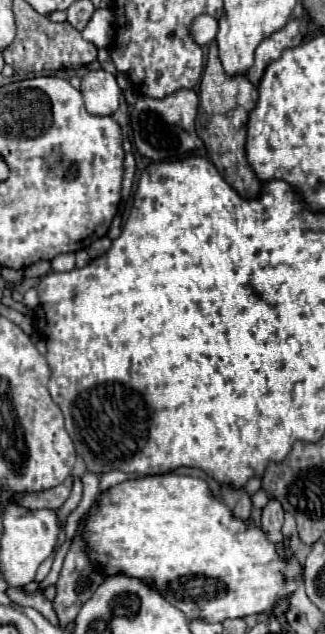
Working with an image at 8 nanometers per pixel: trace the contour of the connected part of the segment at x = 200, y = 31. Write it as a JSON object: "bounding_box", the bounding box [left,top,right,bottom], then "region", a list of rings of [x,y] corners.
{"bounding_box":[190,16,218,46],"region":[[[198,16],[190,26],[190,36],[198,46],[208,46],[216,38],[218,22],[212,16]]]}

